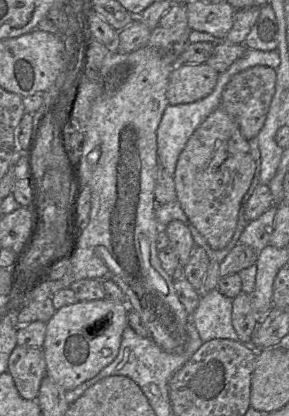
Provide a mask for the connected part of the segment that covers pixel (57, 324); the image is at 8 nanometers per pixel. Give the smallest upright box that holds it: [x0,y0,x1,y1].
[42,299,127,391]

